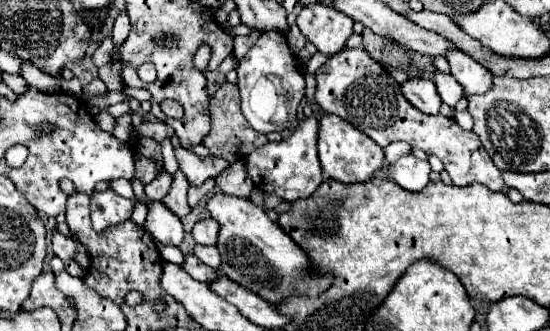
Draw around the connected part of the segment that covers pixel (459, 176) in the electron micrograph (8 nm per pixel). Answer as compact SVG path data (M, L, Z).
M345 48L339 54L331 56L317 70L317 106L327 112L347 120L357 130L365 132L379 146L389 146L391 142L407 142L413 148L421 148L425 154L437 156L447 168L455 186L469 186L473 182L485 184L493 192L501 192L505 182L501 178L501 170L487 158L483 144L475 136L475 132L463 130L453 118L445 118L441 114L429 116L415 110L401 92L401 84L387 74L387 70L375 62L363 48Z

